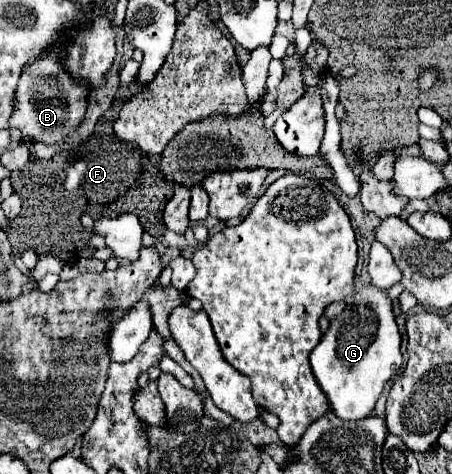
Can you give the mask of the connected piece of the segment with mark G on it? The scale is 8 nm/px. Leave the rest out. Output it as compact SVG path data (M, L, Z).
M373 285L357 289L341 317L331 321L329 331L311 351L313 375L339 419L359 421L373 415L387 381L401 369L401 335L391 305L393 301Z

